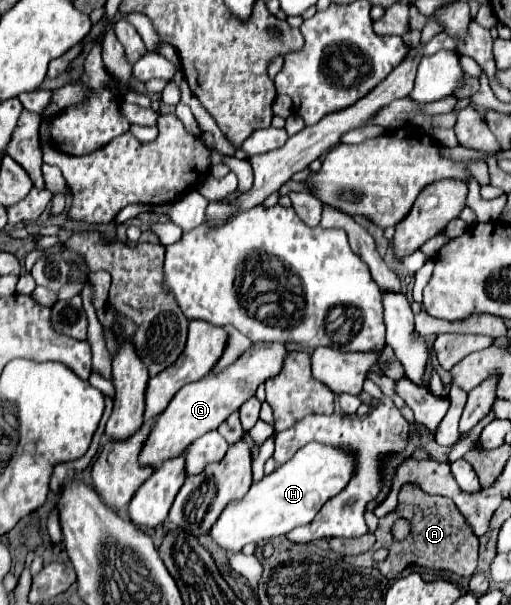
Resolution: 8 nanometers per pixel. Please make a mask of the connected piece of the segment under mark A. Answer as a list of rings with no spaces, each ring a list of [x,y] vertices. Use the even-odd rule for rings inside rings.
[[[405,486],[401,496],[399,496],[399,510],[381,518],[379,526],[375,530],[377,542],[375,546],[359,556],[353,556],[349,560],[351,566],[357,568],[377,568],[385,578],[397,578],[407,566],[425,566],[425,568],[435,568],[435,570],[447,570],[453,572],[457,576],[473,576],[475,568],[477,568],[477,550],[479,550],[479,542],[473,536],[473,532],[469,530],[469,526],[465,524],[463,516],[459,514],[457,506],[443,496],[429,496],[425,494],[421,488],[417,486]],[[395,518],[405,518],[411,524],[411,532],[405,540],[395,540],[391,536],[391,526],[395,524]],[[377,548],[389,548],[389,556],[385,558],[385,562],[377,562],[373,560],[373,552]]]

